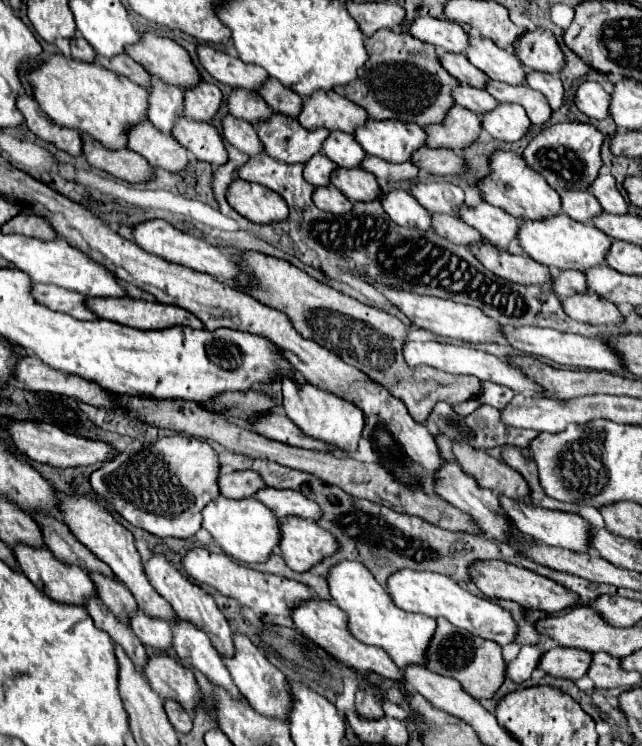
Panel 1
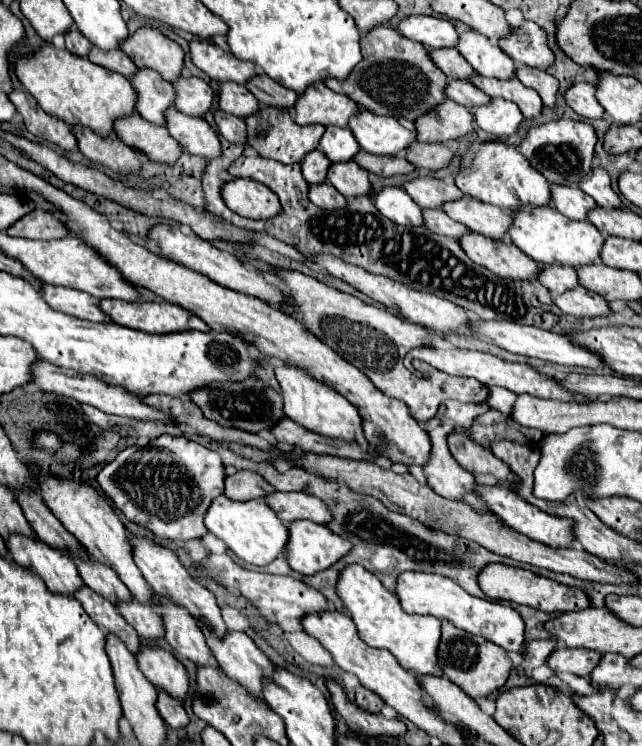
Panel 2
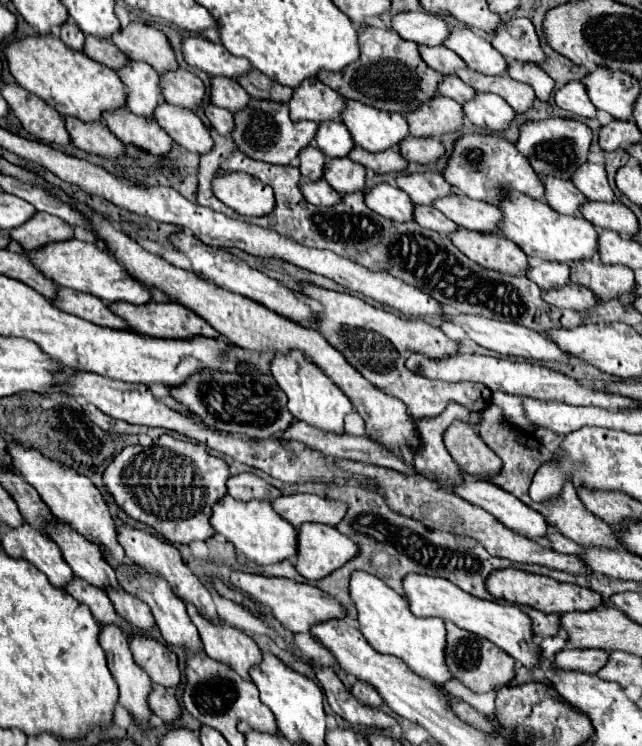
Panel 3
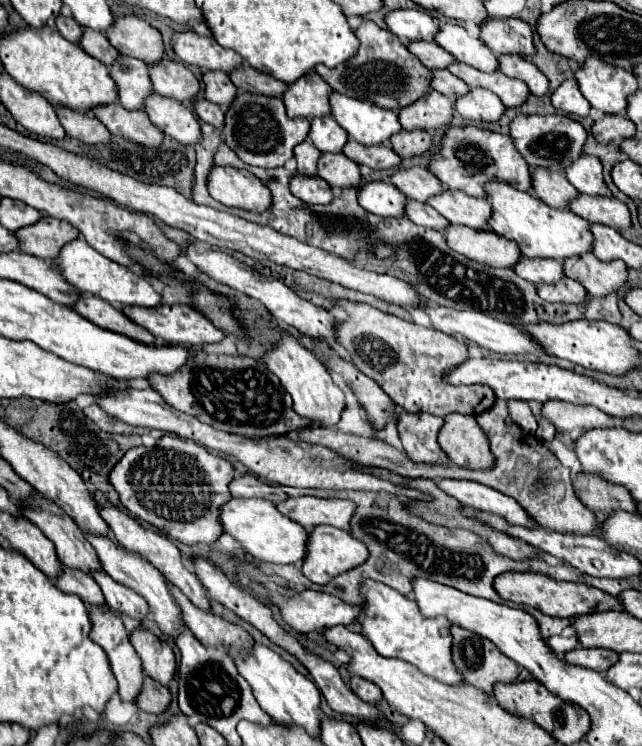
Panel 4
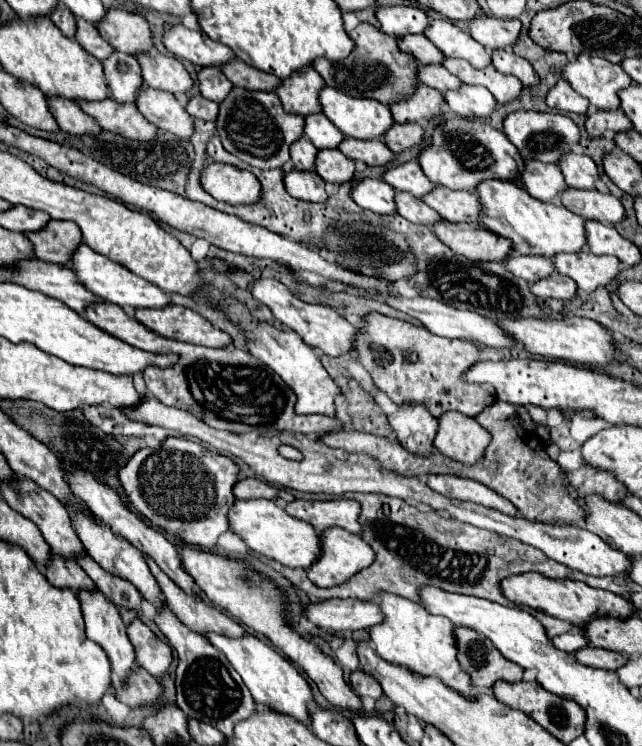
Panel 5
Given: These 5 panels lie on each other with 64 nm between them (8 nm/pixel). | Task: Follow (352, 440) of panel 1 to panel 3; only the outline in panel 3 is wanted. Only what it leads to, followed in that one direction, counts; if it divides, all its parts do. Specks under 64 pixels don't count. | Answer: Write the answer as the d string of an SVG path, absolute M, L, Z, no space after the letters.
M290 350L288 354L276 354L270 362L272 376L280 384L280 388L288 396L288 410L296 420L302 420L310 426L316 426L326 432L344 432L344 416L352 410L348 396L312 362L312 358L304 356L298 350Z

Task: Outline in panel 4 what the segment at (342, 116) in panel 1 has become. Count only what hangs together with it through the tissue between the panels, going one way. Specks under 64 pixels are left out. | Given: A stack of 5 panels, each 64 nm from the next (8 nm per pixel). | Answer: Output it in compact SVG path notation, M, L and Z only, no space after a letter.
M312 70L308 76L296 80L296 84L288 86L282 100L286 104L286 112L290 118L316 118L328 116L328 94L332 88Z

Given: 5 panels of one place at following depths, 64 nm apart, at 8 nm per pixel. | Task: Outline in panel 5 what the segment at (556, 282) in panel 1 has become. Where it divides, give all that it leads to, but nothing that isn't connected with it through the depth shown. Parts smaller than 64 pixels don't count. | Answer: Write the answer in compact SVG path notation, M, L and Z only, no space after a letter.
M510 254L506 260L502 260L504 266L518 278L524 278L528 282L542 280L554 272L554 264L548 258L540 256L522 256L522 254Z

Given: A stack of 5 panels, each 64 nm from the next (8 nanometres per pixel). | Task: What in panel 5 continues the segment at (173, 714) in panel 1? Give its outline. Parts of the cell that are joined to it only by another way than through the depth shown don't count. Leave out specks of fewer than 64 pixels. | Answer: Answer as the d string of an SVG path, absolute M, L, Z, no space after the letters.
M138 668L128 678L128 684L120 684L118 688L114 686L114 692L120 702L128 706L140 706L140 704L156 704L162 694L162 686L154 676L144 672L144 668Z

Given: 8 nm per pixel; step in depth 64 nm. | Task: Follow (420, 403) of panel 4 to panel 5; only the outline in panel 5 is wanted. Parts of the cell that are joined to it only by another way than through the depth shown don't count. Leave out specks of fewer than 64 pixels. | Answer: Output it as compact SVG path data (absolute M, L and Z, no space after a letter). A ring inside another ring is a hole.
M370 314L366 318L366 328L360 330L360 336L356 340L356 354L358 354L358 362L370 372L376 388L386 392L396 404L404 404L410 400L412 404L426 406L432 416L440 416L446 410L458 410L466 416L478 416L484 408L496 402L496 392L490 384L468 384L464 380L464 374L468 372L468 368L480 360L480 348L474 342L442 338L428 332L424 326L414 326L410 322L388 318L382 314ZM404 350L418 352L416 364L410 364L404 360Z

